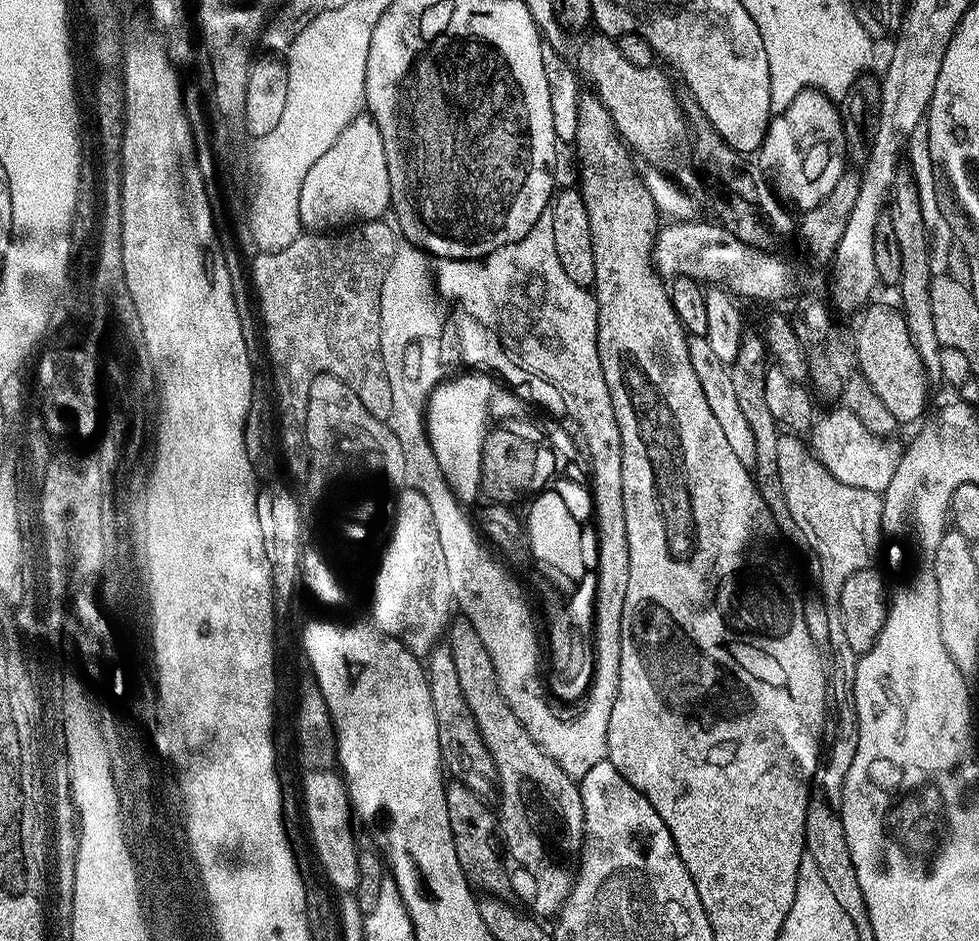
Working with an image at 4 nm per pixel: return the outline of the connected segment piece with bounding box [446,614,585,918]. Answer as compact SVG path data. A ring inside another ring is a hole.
M460 615L449 623L446 642L454 654L462 698L466 698L470 714L474 714L474 722L486 742L492 765L496 767L494 780L500 783L498 836L510 860L512 855L513 862L521 864L532 879L531 911L540 918L555 917L568 900L584 850L580 785L542 750L542 746L538 746L538 742L534 742L526 726L518 722L514 710L510 710L506 698L500 693L500 680L492 656L482 638L478 638L478 630L474 630L467 615Z

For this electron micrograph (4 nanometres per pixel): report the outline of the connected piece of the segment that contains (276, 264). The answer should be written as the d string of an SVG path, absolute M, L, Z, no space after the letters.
M383 219L369 220L331 234L305 231L294 238L286 250L257 251L252 264L250 260L250 284L258 301L263 343L284 340L274 364L280 364L280 372L284 372L288 380L299 380L301 388L304 388L304 384L308 384L307 371L325 372L346 382L370 414L388 418L392 414L394 394L384 376L384 359L380 349L380 299L382 282L396 253L398 236L391 223L384 223Z

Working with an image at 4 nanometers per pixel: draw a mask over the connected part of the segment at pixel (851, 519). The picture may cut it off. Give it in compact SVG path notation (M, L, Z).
M782 434L778 438L778 475L782 477L782 491L786 494L786 506L792 511L802 534L806 534L806 542L810 552L820 559L820 593L826 602L826 615L830 625L830 738L836 742L836 756L854 756L858 746L858 718L856 703L852 700L854 690L854 674L858 653L850 650L850 641L846 638L846 629L842 622L842 586L850 574L858 574L873 567L872 559L876 551L882 548L882 510L884 497L881 493L848 486L834 478L826 466L815 458L809 445L799 435Z

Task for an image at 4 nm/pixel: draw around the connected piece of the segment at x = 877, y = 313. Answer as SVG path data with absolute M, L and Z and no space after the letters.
M869 303L859 313L860 325L854 331L856 363L874 394L882 398L886 410L901 425L916 420L928 404L928 383L930 377L924 369L922 358L910 338L906 318L899 307L891 308L888 304Z

